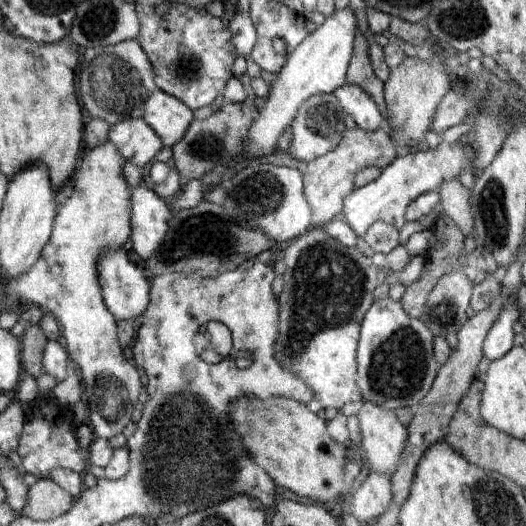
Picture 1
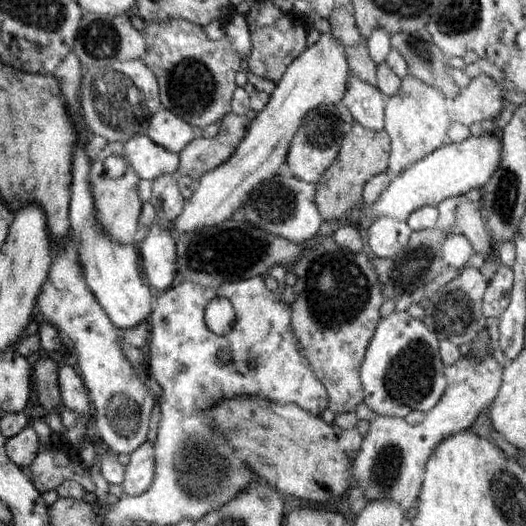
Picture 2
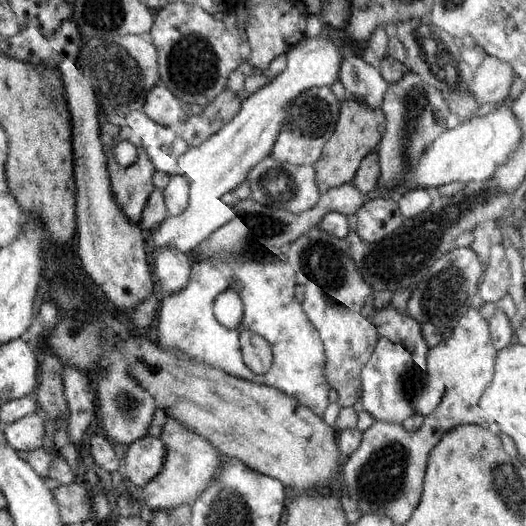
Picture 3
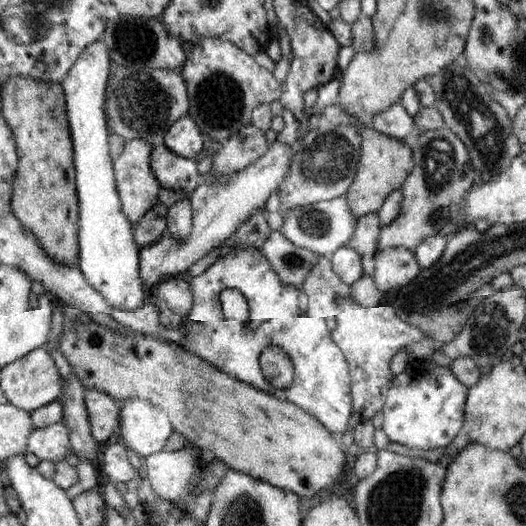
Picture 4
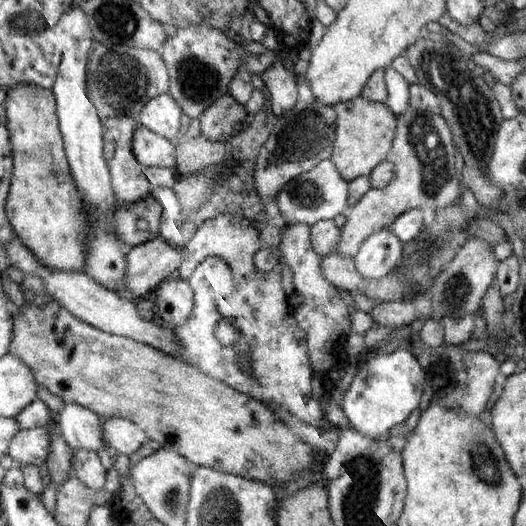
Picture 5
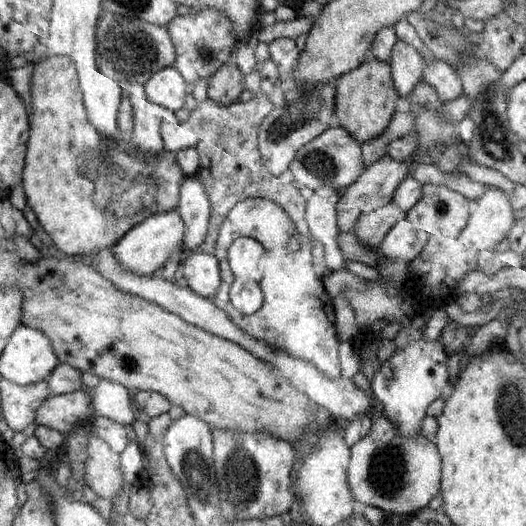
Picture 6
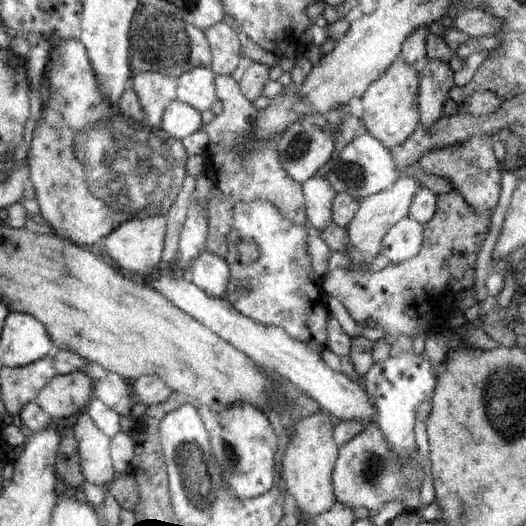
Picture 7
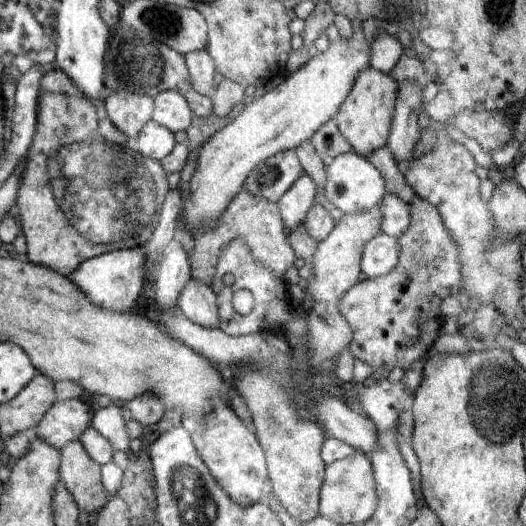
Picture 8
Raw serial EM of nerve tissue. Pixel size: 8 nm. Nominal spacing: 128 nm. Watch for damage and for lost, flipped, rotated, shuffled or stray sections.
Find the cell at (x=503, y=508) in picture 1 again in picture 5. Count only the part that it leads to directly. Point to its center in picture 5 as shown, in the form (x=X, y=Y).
(x=462, y=497)

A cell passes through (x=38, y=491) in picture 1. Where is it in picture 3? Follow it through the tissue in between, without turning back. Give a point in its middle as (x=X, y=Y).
(x=76, y=508)

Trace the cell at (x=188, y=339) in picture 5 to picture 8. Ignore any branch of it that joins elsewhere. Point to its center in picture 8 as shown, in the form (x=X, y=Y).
(x=237, y=268)

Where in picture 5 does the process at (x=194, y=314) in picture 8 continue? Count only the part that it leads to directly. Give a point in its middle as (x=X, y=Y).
(x=175, y=302)

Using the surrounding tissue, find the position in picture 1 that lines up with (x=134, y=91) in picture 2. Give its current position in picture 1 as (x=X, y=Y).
(x=137, y=74)

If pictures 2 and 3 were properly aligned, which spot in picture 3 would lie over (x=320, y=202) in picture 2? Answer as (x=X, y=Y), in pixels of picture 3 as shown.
(x=310, y=184)

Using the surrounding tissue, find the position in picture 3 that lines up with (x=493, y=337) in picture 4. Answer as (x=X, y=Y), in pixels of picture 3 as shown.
(x=453, y=295)

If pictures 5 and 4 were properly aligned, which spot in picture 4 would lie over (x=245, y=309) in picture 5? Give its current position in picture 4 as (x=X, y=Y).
(x=286, y=331)

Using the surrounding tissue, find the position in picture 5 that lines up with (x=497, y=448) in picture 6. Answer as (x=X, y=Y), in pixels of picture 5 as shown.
(x=462, y=470)

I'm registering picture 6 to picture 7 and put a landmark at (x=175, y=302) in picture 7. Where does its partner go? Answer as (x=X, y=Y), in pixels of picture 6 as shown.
(x=179, y=313)

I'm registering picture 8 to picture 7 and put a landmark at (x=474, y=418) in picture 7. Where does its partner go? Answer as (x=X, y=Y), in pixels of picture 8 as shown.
(x=462, y=429)

